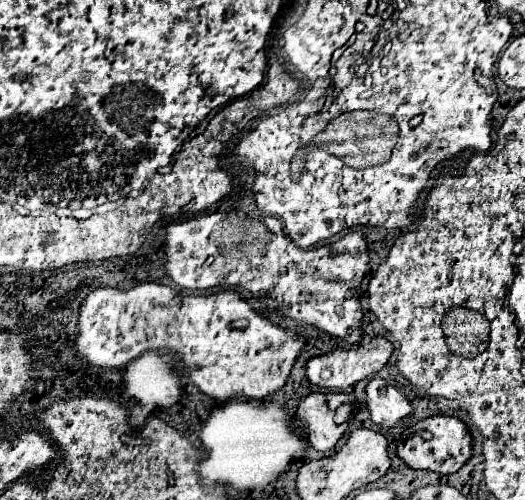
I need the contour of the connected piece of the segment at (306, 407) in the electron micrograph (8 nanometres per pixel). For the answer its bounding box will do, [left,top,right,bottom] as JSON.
[293,393,360,451]

